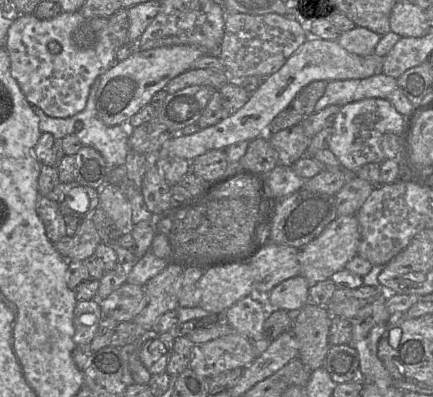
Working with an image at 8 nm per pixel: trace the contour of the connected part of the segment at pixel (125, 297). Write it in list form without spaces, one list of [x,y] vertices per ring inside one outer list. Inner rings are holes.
[[[123,283],[99,303],[103,317],[110,317],[117,322],[134,319],[144,300],[144,286]]]

